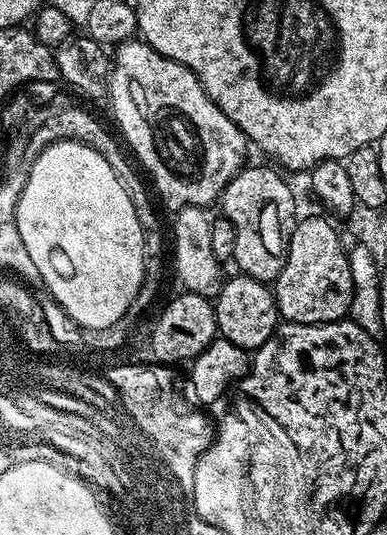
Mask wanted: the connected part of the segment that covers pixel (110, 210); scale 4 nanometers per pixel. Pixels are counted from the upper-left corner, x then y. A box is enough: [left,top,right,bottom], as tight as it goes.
[17,140,147,329]

